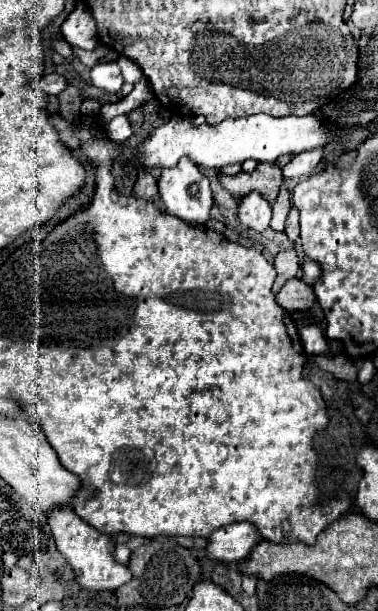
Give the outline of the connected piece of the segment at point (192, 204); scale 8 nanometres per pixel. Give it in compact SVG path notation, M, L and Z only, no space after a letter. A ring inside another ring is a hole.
M180 158L174 168L164 168L158 190L168 214L186 222L208 222L214 204L210 182L190 158Z

